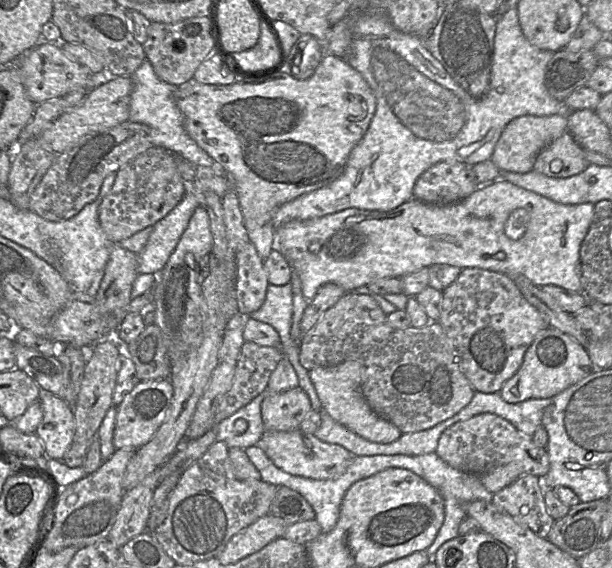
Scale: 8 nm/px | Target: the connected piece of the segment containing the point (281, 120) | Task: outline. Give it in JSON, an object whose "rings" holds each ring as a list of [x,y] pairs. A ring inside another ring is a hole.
{"rings":[[[324,55],[314,74],[306,80],[297,80],[286,70],[268,76],[247,77],[230,85],[202,84],[190,79],[177,86],[175,101],[188,135],[225,170],[231,180],[250,242],[262,259],[266,259],[275,248],[273,219],[277,209],[335,181],[376,111],[375,95],[361,74],[345,59],[333,55]]]}

